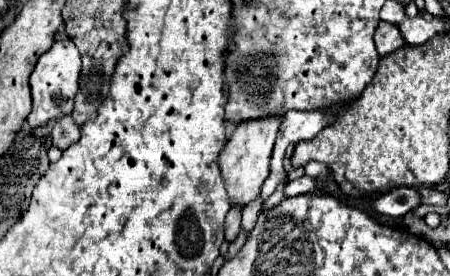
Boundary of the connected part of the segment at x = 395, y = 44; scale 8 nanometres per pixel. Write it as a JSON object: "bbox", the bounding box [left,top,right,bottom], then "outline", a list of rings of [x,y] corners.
{"bbox":[373,22,405,56],"outline":[[[379,22],[373,40],[375,40],[375,48],[379,50],[379,56],[387,56],[405,44],[397,26],[389,22]]]}

